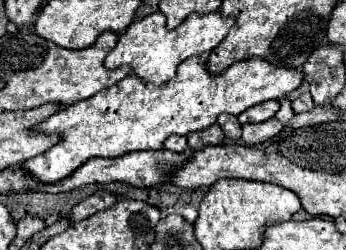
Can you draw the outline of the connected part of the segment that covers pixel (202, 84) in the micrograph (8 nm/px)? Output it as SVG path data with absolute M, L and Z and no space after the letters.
M192 56L178 66L178 72L172 80L162 86L140 84L136 76L122 78L114 88L98 92L90 100L66 106L56 114L40 122L36 132L48 136L60 136L52 148L18 164L18 168L42 184L54 184L70 174L74 174L84 162L94 156L116 158L134 150L162 150L168 136L188 136L190 132L204 130L216 122L222 112L238 116L250 106L256 106L266 100L280 100L288 92L300 86L302 72L292 68L270 66L260 58L250 58L244 62L232 64L220 74L208 74L204 60Z

